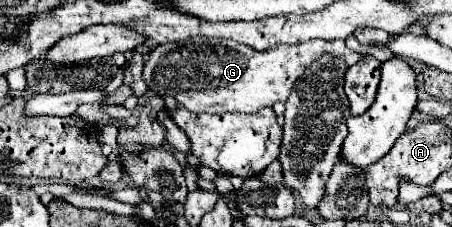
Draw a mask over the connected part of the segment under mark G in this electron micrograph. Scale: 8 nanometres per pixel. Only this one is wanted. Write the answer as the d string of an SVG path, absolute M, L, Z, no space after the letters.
M197 35L181 43L157 45L143 65L143 81L155 95L173 97L195 113L257 113L263 107L285 103L293 83L323 53L339 55L347 65L363 59L363 53L351 51L341 39L325 43L317 39L301 45L279 45L265 51L253 51L243 43Z

